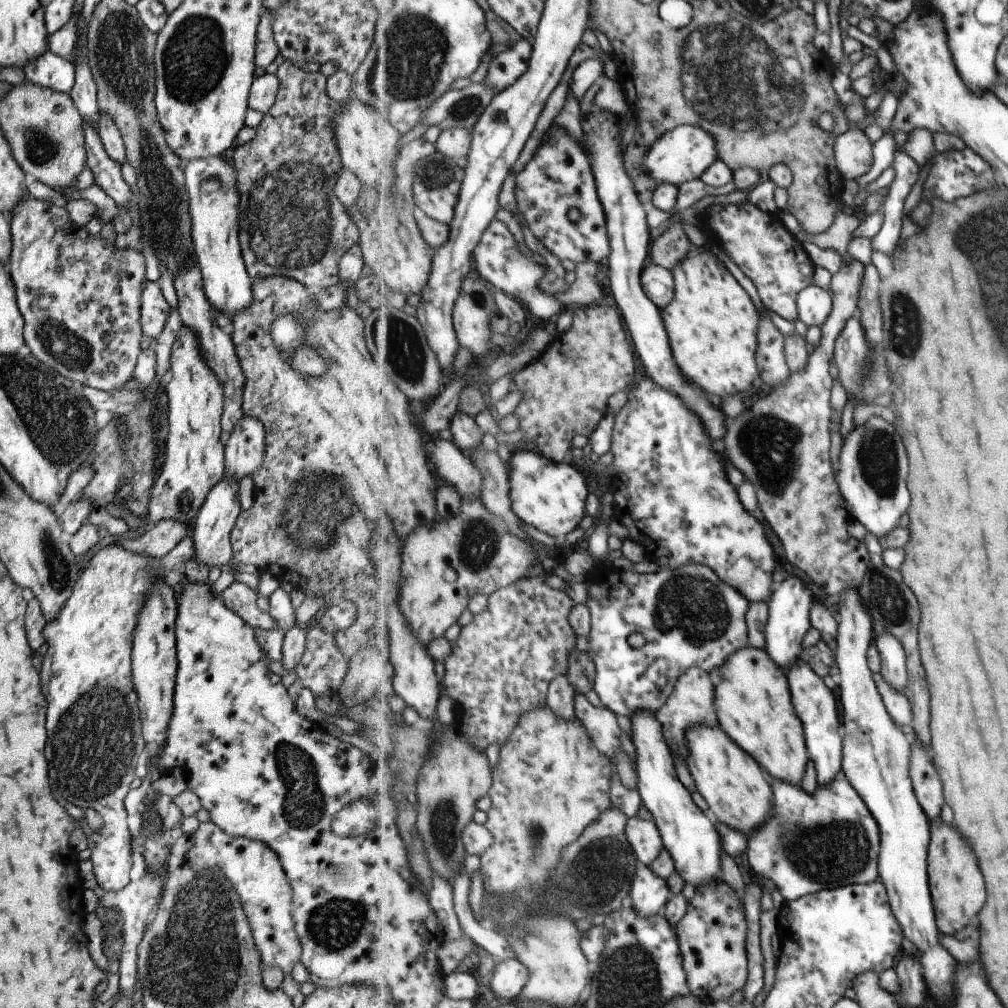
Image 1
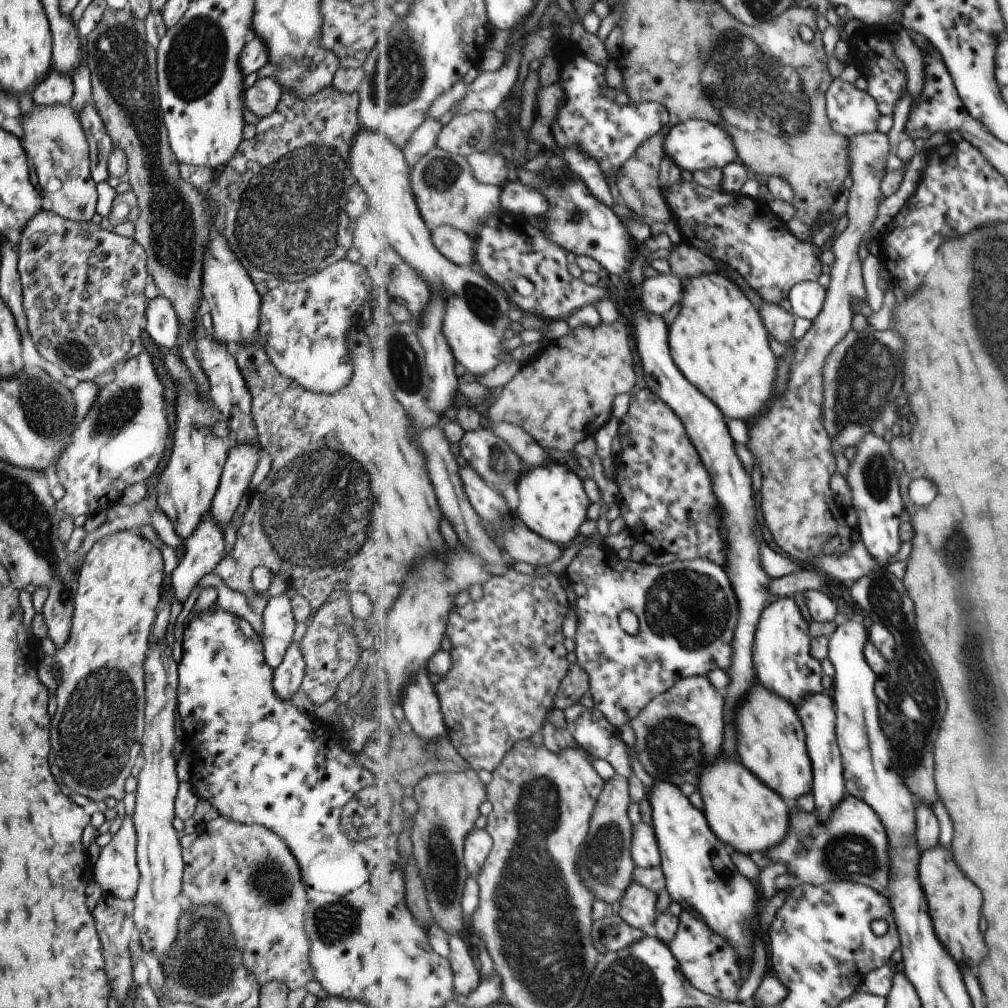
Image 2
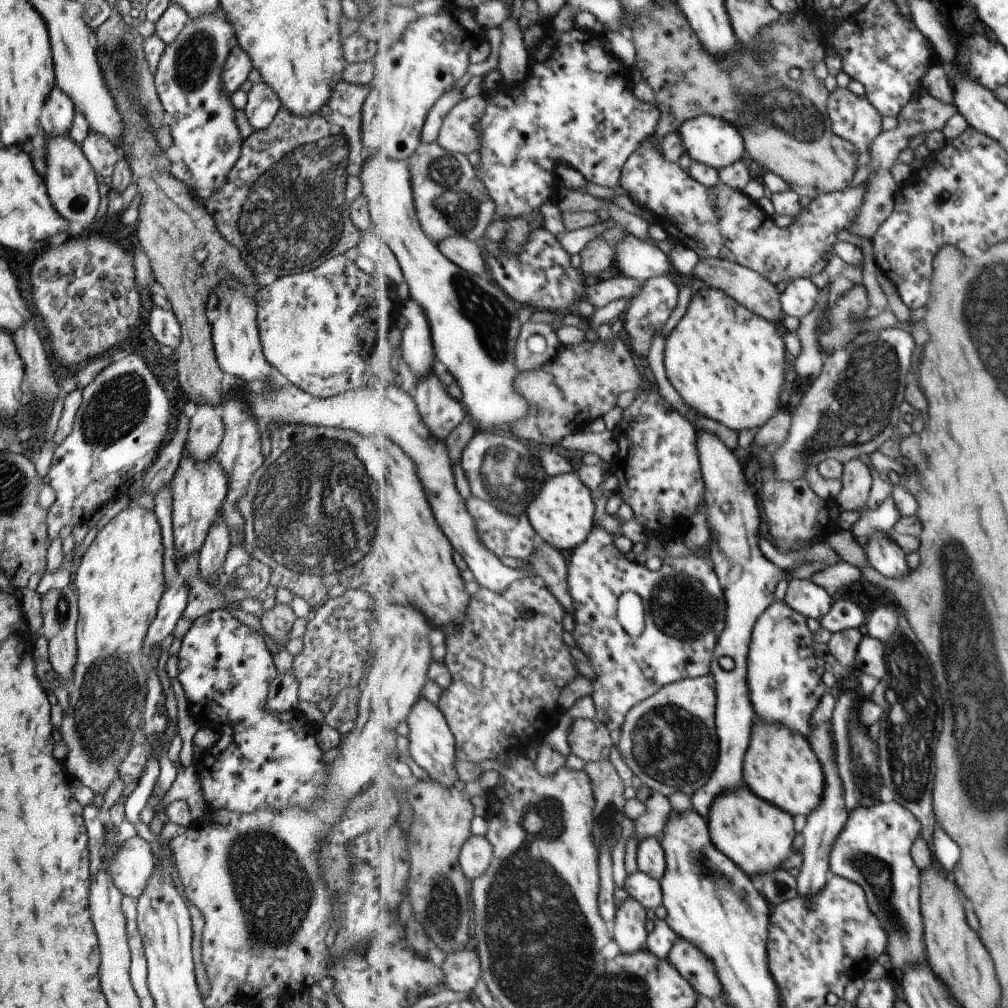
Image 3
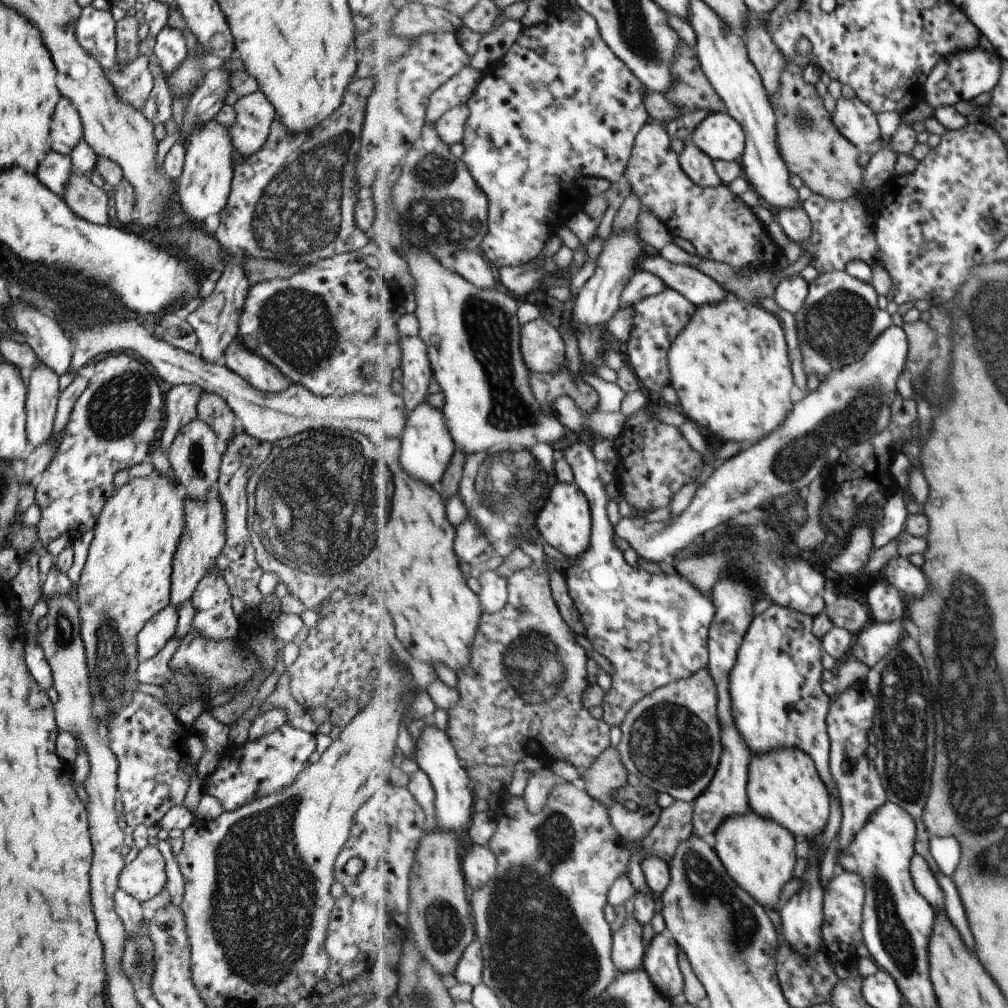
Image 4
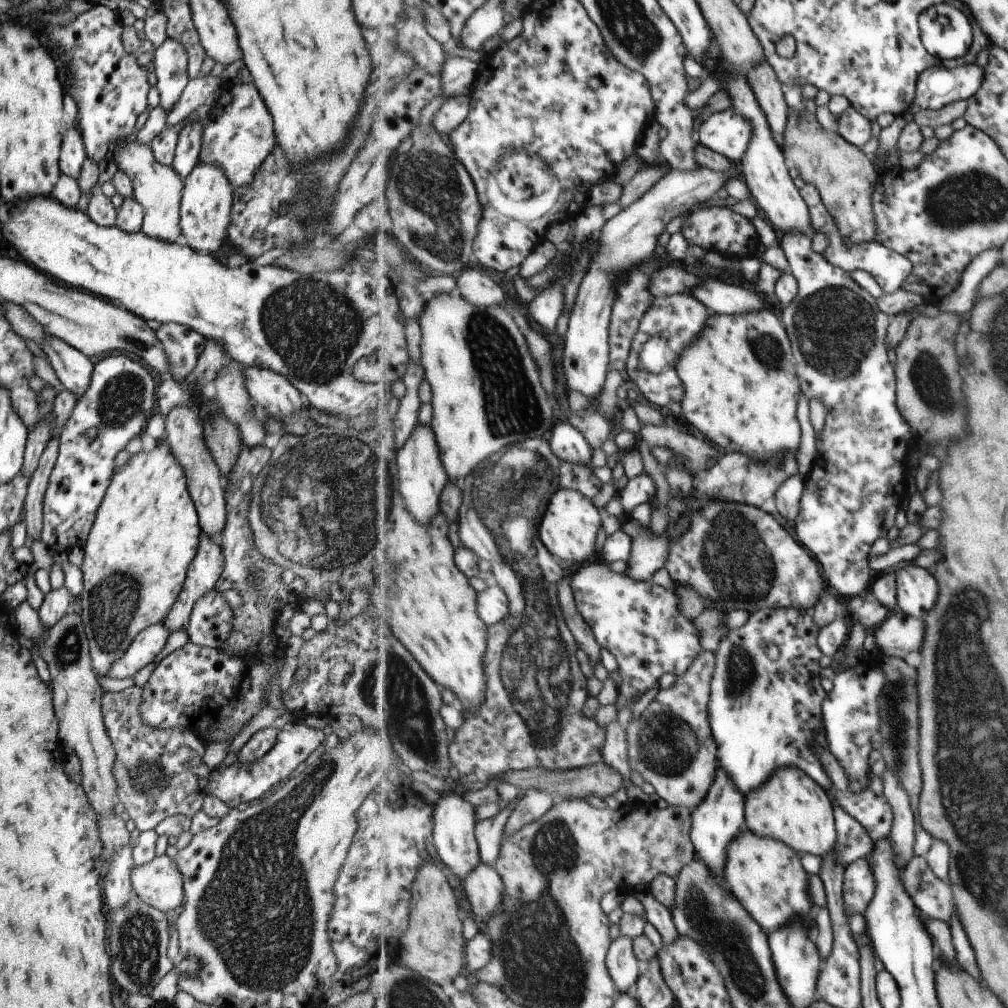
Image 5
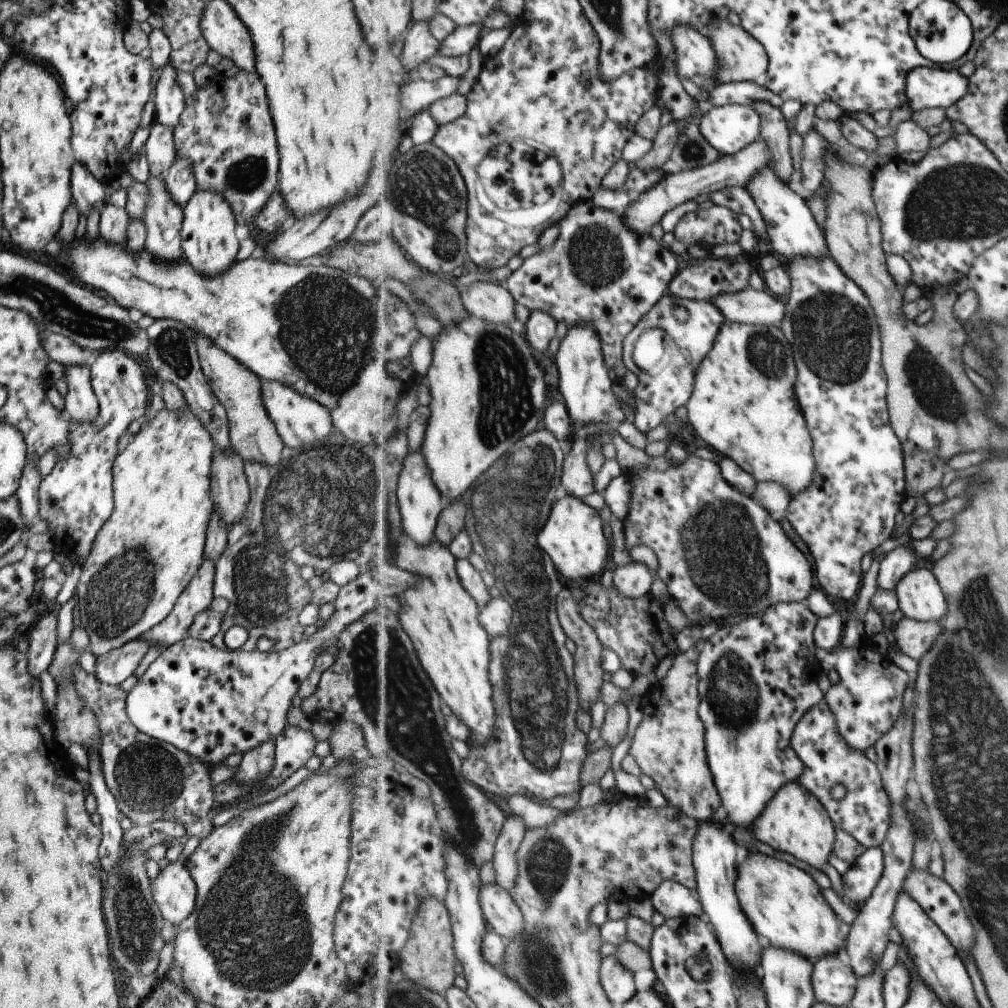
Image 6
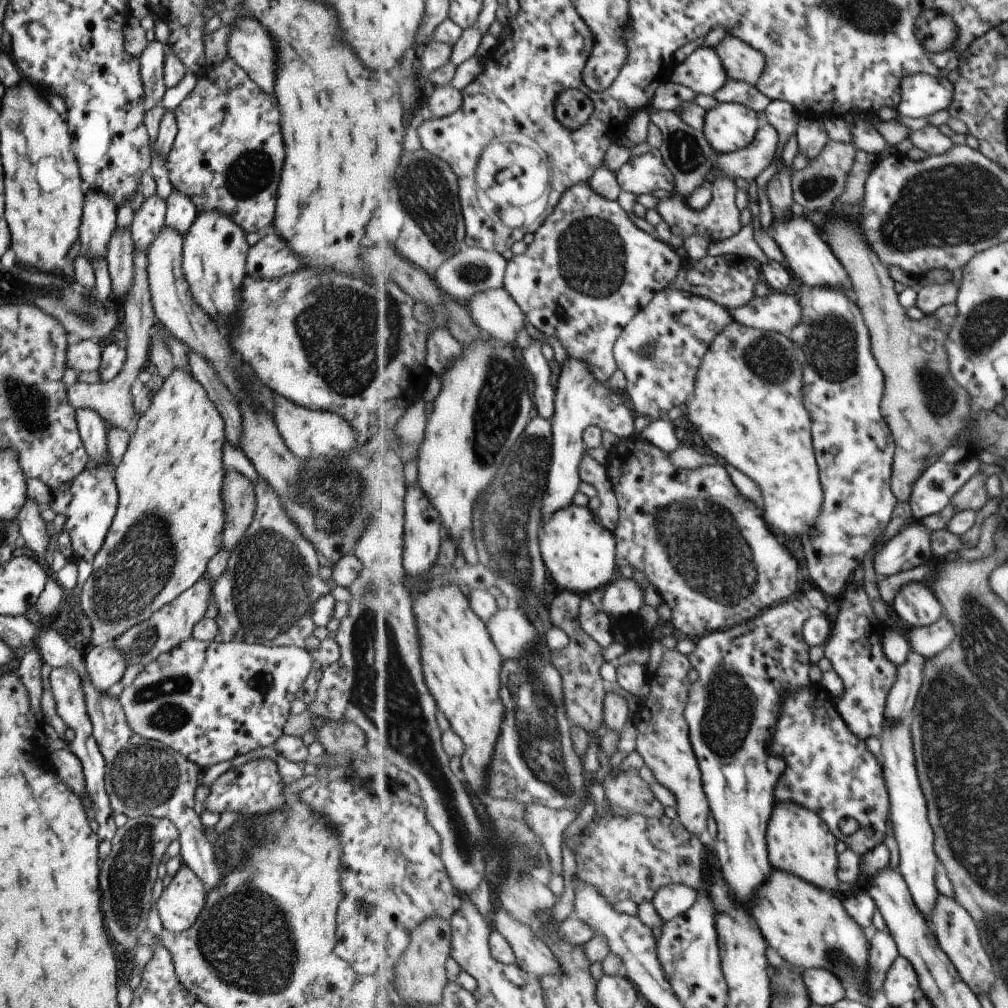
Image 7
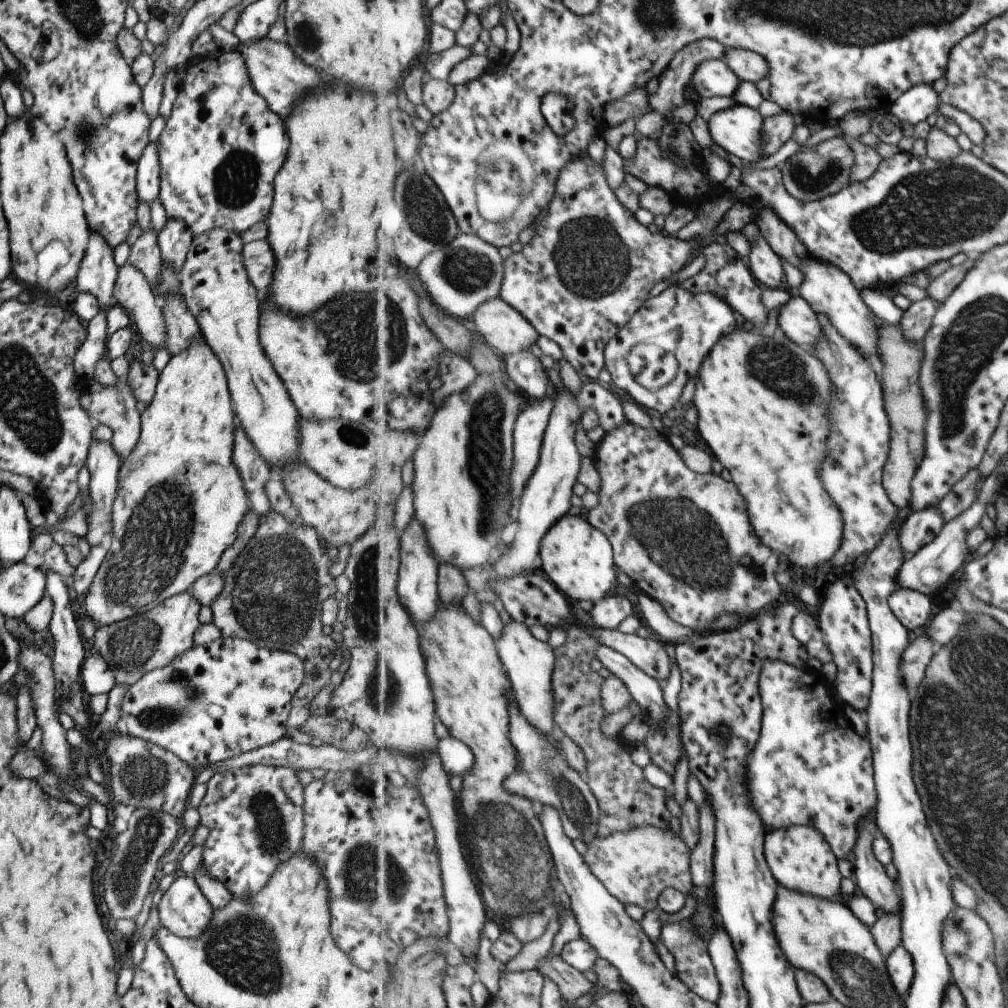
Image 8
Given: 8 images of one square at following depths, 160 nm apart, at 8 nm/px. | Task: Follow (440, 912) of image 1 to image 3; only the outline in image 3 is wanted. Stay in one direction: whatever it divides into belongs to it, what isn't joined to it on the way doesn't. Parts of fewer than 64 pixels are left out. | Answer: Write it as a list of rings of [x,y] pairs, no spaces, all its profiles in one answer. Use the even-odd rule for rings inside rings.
[[[476,950],[449,952],[443,964],[447,988],[454,992],[472,992],[482,979],[481,960]]]

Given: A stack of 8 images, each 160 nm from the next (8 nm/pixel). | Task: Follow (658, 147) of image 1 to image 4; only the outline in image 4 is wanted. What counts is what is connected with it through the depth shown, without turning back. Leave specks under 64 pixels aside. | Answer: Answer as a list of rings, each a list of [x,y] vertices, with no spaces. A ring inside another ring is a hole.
[[[729,112],[709,114],[691,136],[714,161],[741,162],[743,159],[747,136],[743,125]]]

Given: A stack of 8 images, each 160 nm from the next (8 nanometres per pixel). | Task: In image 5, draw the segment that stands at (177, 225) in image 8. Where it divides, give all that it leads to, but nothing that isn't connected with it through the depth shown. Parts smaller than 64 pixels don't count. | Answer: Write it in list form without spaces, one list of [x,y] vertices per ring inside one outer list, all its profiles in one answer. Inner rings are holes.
[[[203,121],[189,122],[183,125],[177,133],[174,146],[174,157],[170,166],[181,178],[185,178],[200,154],[201,133]]]

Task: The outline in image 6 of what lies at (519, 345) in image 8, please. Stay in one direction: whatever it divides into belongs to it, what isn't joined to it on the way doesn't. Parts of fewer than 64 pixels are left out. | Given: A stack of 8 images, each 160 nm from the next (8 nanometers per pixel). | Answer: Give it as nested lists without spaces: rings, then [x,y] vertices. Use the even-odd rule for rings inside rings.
[[[477,281],[462,292],[467,310],[487,322],[507,325],[515,320],[515,302],[512,292],[503,285]]]

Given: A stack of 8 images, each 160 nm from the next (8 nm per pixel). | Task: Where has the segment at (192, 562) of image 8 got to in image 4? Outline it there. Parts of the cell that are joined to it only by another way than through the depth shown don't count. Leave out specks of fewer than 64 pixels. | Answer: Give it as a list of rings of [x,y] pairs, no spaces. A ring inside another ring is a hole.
[[[154,471],[145,478],[128,480],[105,501],[94,524],[93,537],[76,582],[79,634],[88,670],[88,690],[92,696],[92,717],[96,725],[108,724],[112,715],[121,709],[137,691],[136,636],[143,625],[169,604],[170,572],[173,553],[184,530],[184,499],[175,494],[173,478],[161,478]]]

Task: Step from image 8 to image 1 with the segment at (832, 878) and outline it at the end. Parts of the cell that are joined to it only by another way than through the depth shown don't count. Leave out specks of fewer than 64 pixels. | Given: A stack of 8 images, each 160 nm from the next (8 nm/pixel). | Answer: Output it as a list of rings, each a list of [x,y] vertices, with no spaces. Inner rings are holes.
[[[748,646],[737,652],[728,663],[714,673],[717,710],[721,726],[745,752],[757,758],[760,766],[775,778],[796,785],[801,784],[810,761],[808,744],[803,736],[803,722],[799,720],[792,701],[792,687],[783,672],[765,649]]]

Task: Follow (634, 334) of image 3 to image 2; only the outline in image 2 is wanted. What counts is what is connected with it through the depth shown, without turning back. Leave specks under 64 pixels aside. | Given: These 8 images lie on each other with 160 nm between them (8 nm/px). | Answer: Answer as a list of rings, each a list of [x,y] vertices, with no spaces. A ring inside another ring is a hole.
[[[647,273],[642,286],[639,300],[643,304],[643,312],[647,314],[663,318],[675,304],[682,302],[684,285],[674,273],[653,276]]]

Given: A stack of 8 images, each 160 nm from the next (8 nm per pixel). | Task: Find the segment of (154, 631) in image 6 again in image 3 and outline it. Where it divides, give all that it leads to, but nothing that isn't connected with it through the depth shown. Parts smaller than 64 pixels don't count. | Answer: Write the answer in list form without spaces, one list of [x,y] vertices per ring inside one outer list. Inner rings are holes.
[[[185,452],[181,454],[179,466],[170,479],[171,492],[171,525],[173,525],[173,562],[185,556],[197,553],[203,546],[209,528],[213,528],[213,520],[225,500],[227,484],[221,466],[217,464],[215,455],[207,462],[193,462]]]

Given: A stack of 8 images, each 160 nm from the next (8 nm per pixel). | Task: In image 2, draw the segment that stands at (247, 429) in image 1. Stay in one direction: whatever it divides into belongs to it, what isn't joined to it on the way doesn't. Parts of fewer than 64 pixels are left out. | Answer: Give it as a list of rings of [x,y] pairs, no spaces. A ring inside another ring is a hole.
[[[258,442],[237,444],[229,448],[209,510],[213,522],[221,528],[221,532],[224,532],[241,497],[247,494],[251,476],[259,462],[259,455],[263,453]]]

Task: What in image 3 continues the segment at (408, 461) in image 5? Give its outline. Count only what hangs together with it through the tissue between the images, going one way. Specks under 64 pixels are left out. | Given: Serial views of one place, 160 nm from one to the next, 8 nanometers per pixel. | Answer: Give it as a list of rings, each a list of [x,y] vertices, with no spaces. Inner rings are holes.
[[[441,366],[433,374],[425,376],[414,391],[414,400],[423,422],[431,428],[439,442],[447,442],[451,432],[465,420],[465,408],[461,401],[451,398],[447,386],[439,378]]]

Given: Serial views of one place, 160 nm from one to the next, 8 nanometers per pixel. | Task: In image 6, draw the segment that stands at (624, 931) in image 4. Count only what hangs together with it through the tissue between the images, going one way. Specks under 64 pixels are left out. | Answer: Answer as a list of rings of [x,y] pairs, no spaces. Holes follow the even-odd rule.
[[[615,954],[603,958],[600,979],[608,997],[615,1004],[627,1004],[642,987],[637,975],[625,968]]]

